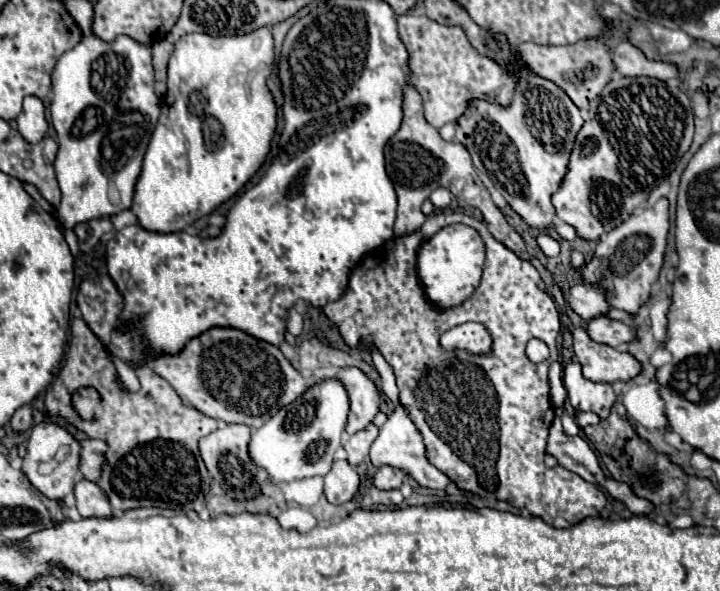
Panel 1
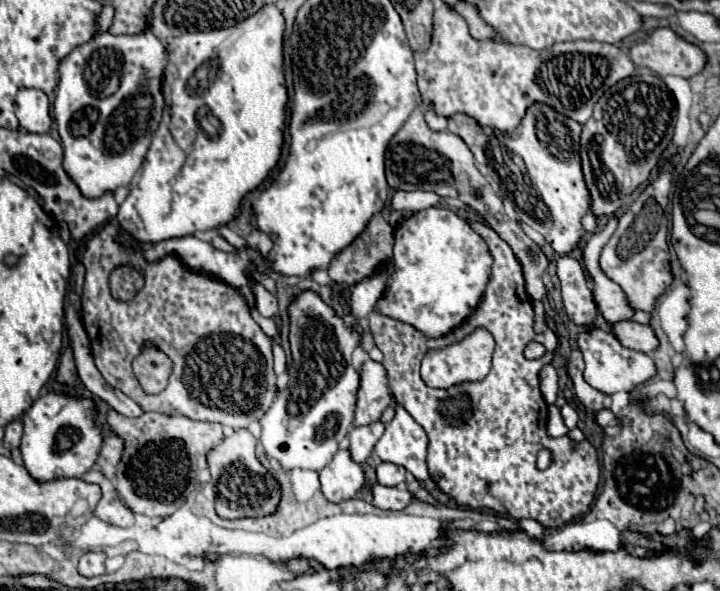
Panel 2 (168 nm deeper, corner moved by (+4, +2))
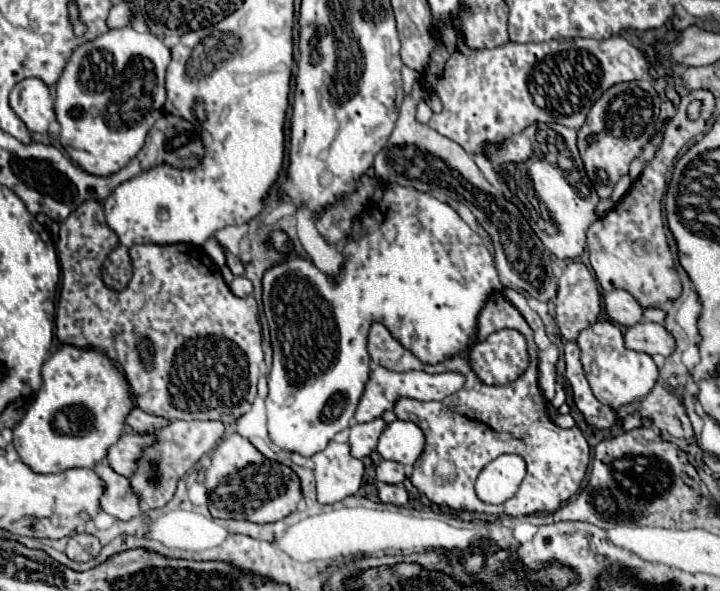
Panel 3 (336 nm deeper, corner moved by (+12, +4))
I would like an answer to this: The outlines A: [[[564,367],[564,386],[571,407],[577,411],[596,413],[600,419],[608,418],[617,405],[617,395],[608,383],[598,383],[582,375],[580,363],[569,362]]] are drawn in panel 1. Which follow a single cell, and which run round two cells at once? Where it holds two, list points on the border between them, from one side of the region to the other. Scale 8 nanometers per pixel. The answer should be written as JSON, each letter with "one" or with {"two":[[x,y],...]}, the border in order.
{"A":"one"}

